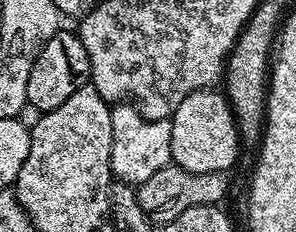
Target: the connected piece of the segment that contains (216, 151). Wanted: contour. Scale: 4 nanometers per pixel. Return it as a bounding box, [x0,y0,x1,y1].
[171,88,241,174]

